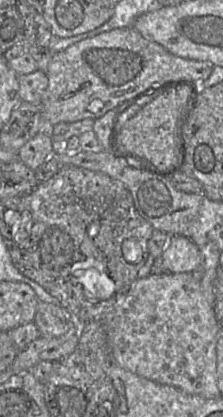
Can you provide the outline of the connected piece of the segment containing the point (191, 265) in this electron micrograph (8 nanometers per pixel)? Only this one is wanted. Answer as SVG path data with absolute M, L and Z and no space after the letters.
M182 235L170 236L161 257L168 273L195 272L201 263L198 246Z

